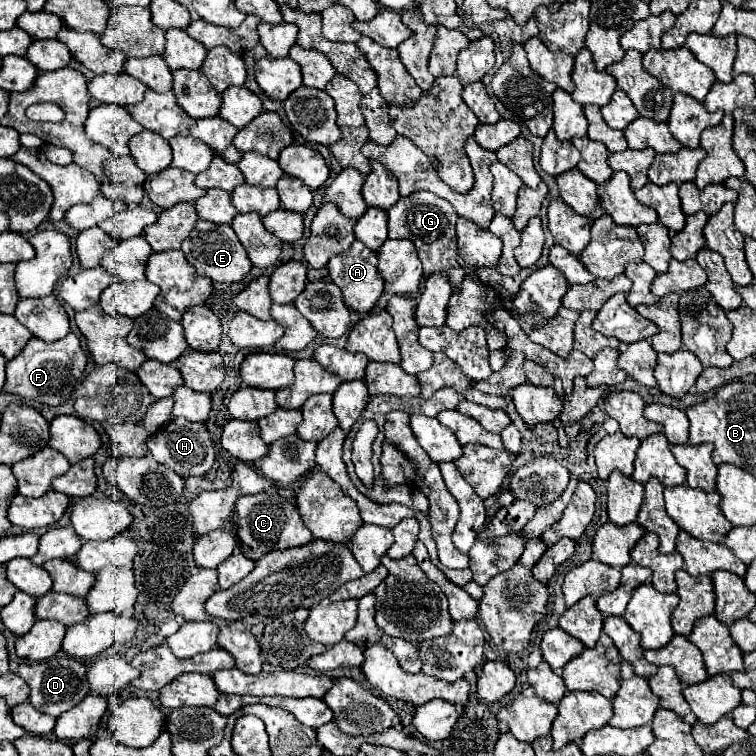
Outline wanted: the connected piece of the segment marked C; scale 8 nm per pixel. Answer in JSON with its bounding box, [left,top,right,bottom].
[234,492,312,560]

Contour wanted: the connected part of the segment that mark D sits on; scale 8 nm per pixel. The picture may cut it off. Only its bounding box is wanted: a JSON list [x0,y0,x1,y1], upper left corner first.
[18,654,88,718]

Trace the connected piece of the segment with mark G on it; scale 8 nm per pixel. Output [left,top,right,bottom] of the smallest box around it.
[388,190,466,290]

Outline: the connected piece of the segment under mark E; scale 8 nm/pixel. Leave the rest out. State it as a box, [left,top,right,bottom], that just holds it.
[180,220,252,284]

